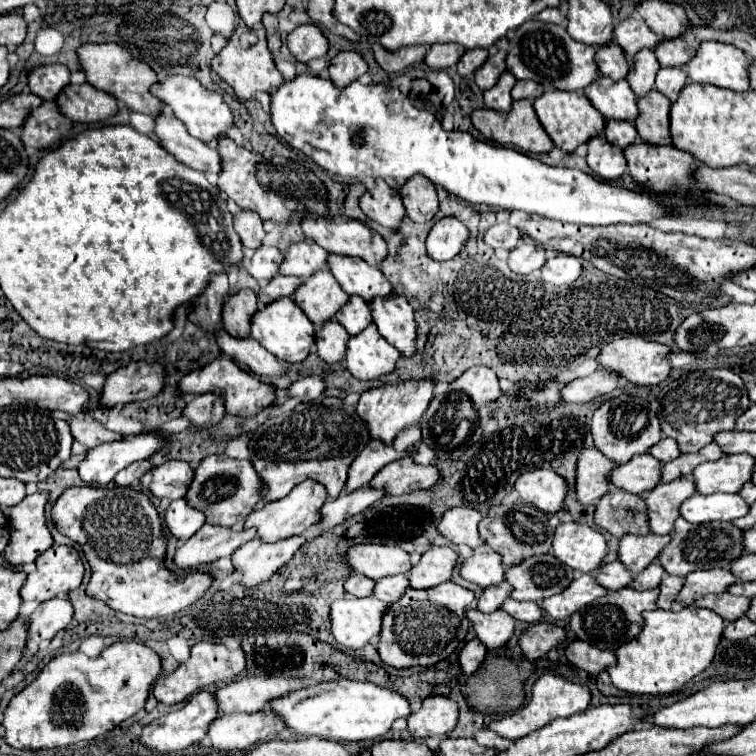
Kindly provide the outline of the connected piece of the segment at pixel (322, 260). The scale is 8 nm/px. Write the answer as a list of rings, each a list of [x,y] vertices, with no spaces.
[[[312,241],[290,243],[288,251],[284,253],[284,263],[280,265],[280,275],[296,275],[300,279],[306,279],[320,269],[328,269],[326,257],[328,251]]]

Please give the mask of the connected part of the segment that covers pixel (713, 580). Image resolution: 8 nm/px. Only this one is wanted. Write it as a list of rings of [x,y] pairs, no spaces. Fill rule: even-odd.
[[[710,569],[710,571],[694,571],[684,577],[684,587],[680,595],[676,595],[678,603],[690,605],[694,599],[708,593],[724,593],[728,585],[732,585],[736,577],[728,569]]]

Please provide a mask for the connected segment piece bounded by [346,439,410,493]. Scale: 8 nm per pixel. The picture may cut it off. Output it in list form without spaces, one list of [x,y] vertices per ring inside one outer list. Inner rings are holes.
[[[374,439],[366,445],[366,449],[360,453],[360,457],[356,457],[356,461],[350,465],[348,471],[348,481],[346,481],[346,491],[354,491],[360,489],[362,485],[368,485],[372,481],[372,477],[388,463],[398,461],[402,457],[410,455],[408,449],[404,451],[396,451],[392,443],[380,443],[380,439]]]

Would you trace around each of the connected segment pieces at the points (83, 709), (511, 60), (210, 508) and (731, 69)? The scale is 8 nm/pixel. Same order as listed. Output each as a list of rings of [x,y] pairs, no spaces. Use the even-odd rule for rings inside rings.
[[[118,641],[106,647],[96,659],[90,659],[88,655],[80,651],[58,655],[40,671],[40,675],[24,691],[20,691],[10,701],[8,709],[4,711],[4,721],[2,721],[2,727],[6,731],[4,739],[8,745],[16,749],[52,749],[52,747],[72,745],[78,741],[90,741],[98,735],[112,731],[116,725],[136,715],[136,711],[140,711],[146,705],[150,687],[160,677],[160,673],[162,673],[162,667],[160,667],[160,657],[156,655],[156,651],[152,651],[150,647],[138,641]],[[52,711],[56,711],[64,719],[54,721]],[[74,713],[80,713],[80,719],[68,721],[66,715],[74,715]]]
[[[532,19],[528,23],[522,23],[516,31],[512,31],[508,41],[510,51],[506,57],[506,67],[516,79],[534,79],[546,89],[580,91],[598,77],[598,69],[594,63],[594,47],[574,41],[560,25]]]
[[[210,455],[196,467],[194,481],[190,483],[186,499],[192,507],[204,511],[206,523],[238,527],[252,511],[256,511],[256,505],[264,501],[264,491],[264,481],[260,475],[256,475],[256,469],[250,461],[230,459],[226,455]]]
[[[704,41],[696,57],[684,67],[692,83],[710,83],[732,91],[748,91],[750,59],[744,51],[730,43]]]

